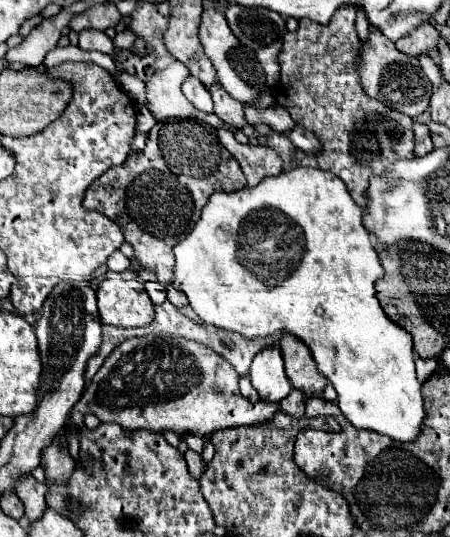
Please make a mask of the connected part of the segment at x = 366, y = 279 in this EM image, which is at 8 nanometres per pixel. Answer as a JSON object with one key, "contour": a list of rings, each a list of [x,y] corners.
{"contour":[[[294,168],[290,172],[282,172],[278,176],[270,176],[264,178],[258,186],[254,188],[242,188],[230,194],[212,194],[208,204],[202,210],[202,216],[198,220],[198,224],[194,226],[194,230],[174,246],[174,256],[176,256],[176,266],[174,266],[174,284],[178,286],[178,290],[182,290],[192,306],[192,310],[198,314],[198,318],[204,324],[222,328],[222,330],[230,330],[230,332],[238,332],[246,338],[258,338],[258,336],[270,336],[278,330],[290,332],[296,338],[300,338],[312,352],[318,370],[332,380],[336,392],[338,392],[338,406],[342,410],[342,414],[346,416],[346,420],[350,424],[354,424],[356,428],[366,428],[366,430],[374,430],[378,434],[384,434],[396,442],[412,442],[414,438],[418,438],[418,434],[422,434],[422,422],[424,422],[424,400],[422,400],[422,384],[416,378],[416,370],[414,370],[414,350],[412,350],[412,338],[410,334],[406,334],[406,330],[402,330],[400,326],[396,326],[392,320],[386,318],[384,310],[378,304],[376,298],[376,290],[374,290],[374,282],[378,278],[384,276],[382,264],[378,260],[378,254],[368,238],[366,228],[362,226],[362,210],[354,204],[354,200],[350,198],[346,186],[342,180],[338,180],[334,174],[322,172],[318,168]]]}

